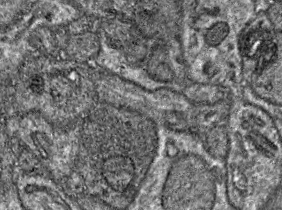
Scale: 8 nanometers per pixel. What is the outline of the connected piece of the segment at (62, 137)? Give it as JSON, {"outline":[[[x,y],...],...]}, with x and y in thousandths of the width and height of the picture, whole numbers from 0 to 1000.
{"outline":[[[106,533],[74,557],[60,652],[145,771],[160,819],[199,867],[230,862],[262,814],[280,724],[298,562],[241,610],[206,610],[174,586],[145,543]]]}

